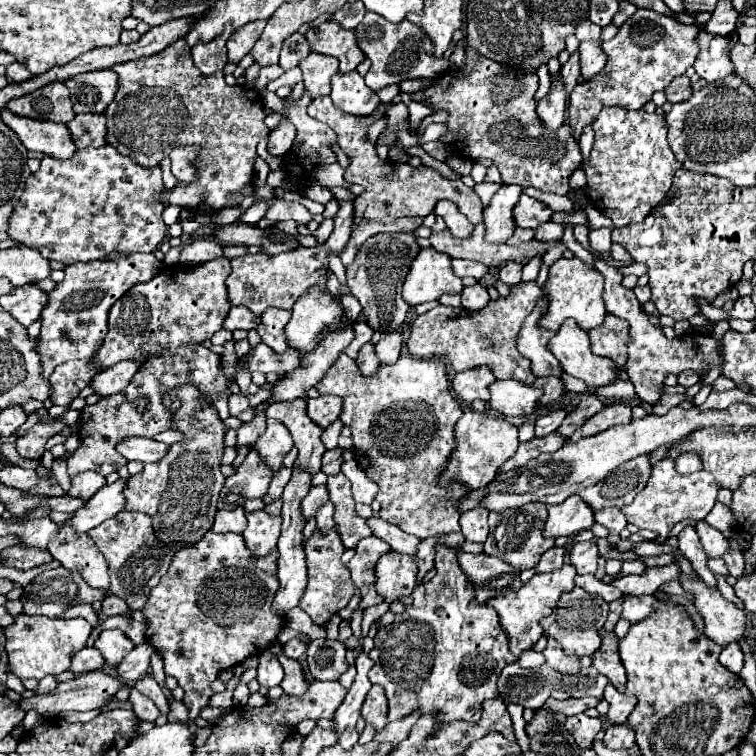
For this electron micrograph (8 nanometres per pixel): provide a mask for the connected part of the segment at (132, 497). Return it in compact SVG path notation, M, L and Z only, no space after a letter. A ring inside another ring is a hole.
M193 385L175 387L173 391L165 393L163 403L169 407L171 401L177 401L177 399L181 401L181 407L175 413L173 429L179 429L185 435L183 445L173 445L169 449L167 457L163 457L163 461L145 465L143 473L129 477L127 489L125 489L125 511L147 513L153 519L153 531L155 531L157 539L167 543L167 545L171 545L173 551L185 549L189 545L195 545L211 529L215 513L217 513L217 509L215 509L217 495L219 495L219 491L223 487L223 481L225 481L225 475L221 473L225 427L223 427L223 421L217 415L217 409L213 405L207 405L207 401L203 401L203 397L199 397L199 391Z

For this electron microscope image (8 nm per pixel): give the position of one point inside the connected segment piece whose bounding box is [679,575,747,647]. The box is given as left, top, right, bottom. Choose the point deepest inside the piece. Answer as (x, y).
(724, 623)

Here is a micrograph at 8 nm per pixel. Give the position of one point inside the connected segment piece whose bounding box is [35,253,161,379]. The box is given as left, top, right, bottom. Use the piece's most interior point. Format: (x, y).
(74, 322)

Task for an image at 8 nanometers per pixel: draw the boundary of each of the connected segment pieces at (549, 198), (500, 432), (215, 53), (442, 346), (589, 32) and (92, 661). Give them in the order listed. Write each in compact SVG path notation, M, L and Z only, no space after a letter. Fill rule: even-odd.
M524 187L523 193L545 203L553 212L575 212L574 203L567 196L545 193L534 187Z
M467 409L455 425L455 449L451 451L451 457L445 465L445 469L439 473L439 485L449 487L453 483L467 485L469 489L481 489L487 483L493 481L497 469L507 461L519 445L517 439L517 427L511 425L505 419L497 419L485 413L475 413Z
M223 33L223 37L215 37L215 41L209 41L207 45L195 45L191 49L191 57L199 71L203 75L213 75L215 71L221 71L227 63L227 39L231 33Z
M535 281L517 283L511 287L507 297L489 301L479 311L467 311L461 307L437 305L435 309L419 315L407 339L407 351L417 359L443 359L455 373L479 365L487 365L495 379L515 379L525 385L533 385L535 375L531 373L529 361L517 351L517 337L525 317L535 309L541 299L541 289Z
M583 21L579 25L579 29L575 31L575 37L579 41L599 41L601 39L601 27L591 23L591 21Z
M83 647L81 651L77 651L73 655L69 671L75 675L83 675L89 671L97 671L101 667L103 667L103 655L99 651L95 651L93 647Z

